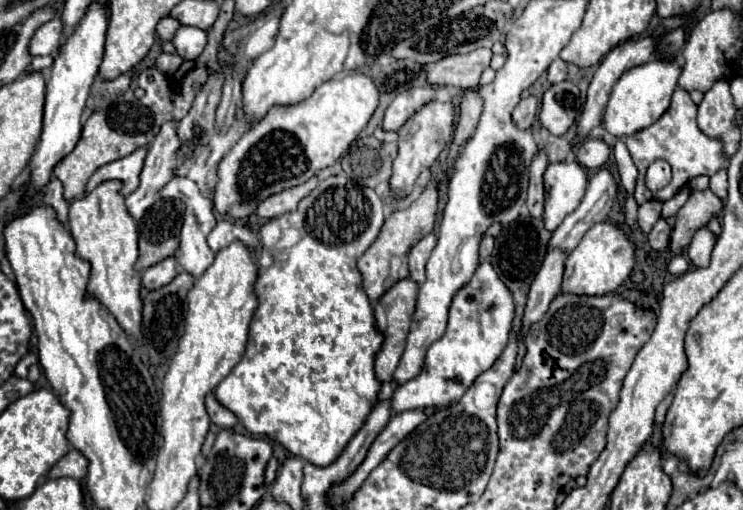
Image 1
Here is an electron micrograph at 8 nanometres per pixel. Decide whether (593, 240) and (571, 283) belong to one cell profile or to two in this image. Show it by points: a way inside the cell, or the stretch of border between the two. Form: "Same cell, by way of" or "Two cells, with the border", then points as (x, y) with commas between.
Same cell, by way of (585, 262)

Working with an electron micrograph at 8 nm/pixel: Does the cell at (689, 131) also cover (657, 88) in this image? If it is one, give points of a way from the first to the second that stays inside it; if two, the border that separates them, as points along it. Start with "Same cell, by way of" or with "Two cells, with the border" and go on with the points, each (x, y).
Two cells, with the border (623, 138), (657, 122), (670, 106), (673, 94), (678, 87)

